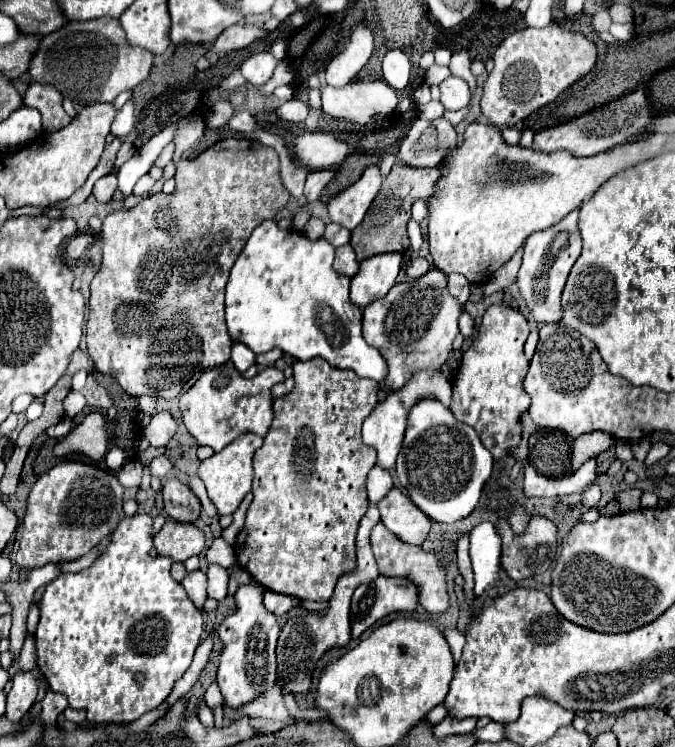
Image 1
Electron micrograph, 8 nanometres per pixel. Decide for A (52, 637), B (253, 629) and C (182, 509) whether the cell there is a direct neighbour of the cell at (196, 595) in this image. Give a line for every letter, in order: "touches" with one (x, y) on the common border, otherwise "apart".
A: touches (189, 597)
B: apart
C: apart

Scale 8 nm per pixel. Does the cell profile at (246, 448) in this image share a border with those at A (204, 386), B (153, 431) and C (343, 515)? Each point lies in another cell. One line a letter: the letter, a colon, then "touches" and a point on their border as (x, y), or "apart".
A: touches (239, 436)
B: apart
C: touches (252, 464)

